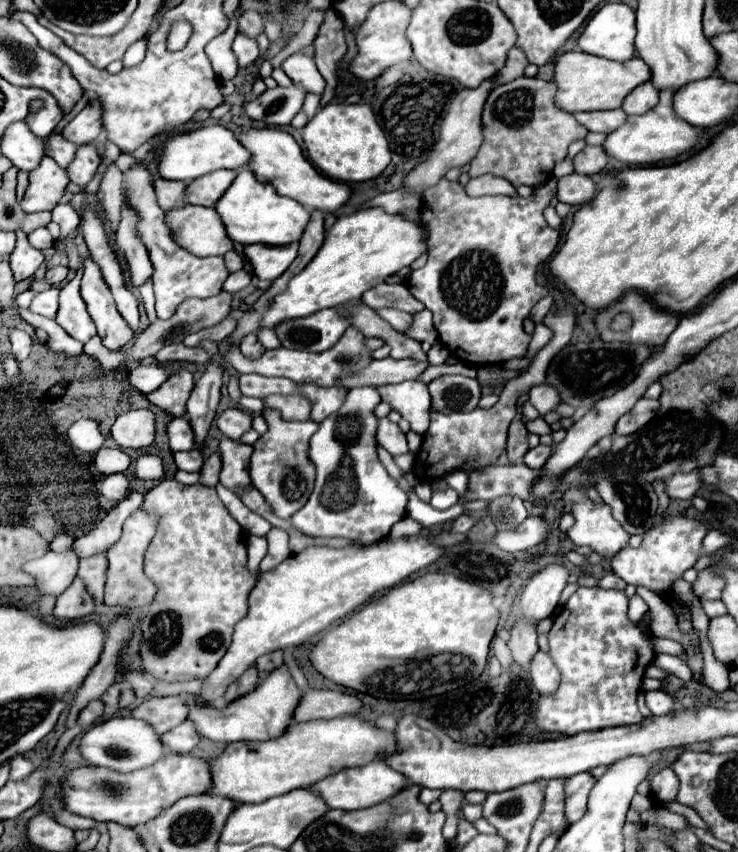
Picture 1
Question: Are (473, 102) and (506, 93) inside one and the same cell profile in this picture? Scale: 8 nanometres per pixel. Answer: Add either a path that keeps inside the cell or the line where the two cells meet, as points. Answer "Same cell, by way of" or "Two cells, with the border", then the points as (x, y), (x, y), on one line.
Two cells, with the border (470, 163), (477, 155), (481, 144), (483, 144), (482, 115), (485, 104), (489, 96), (494, 92), (496, 85)

